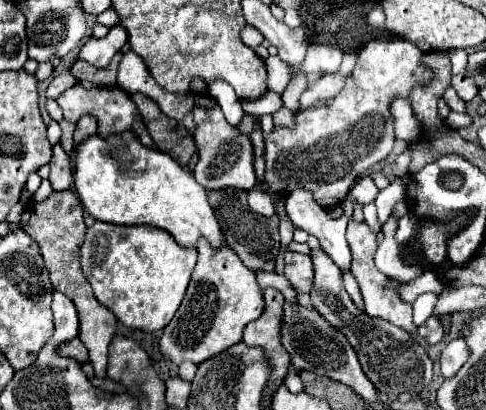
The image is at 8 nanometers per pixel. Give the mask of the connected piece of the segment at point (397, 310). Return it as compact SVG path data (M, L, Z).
M350 218L346 238L348 238L352 254L354 254L352 274L354 274L354 278L360 284L360 292L362 292L362 298L364 298L364 304L366 304L366 314L372 316L372 318L388 320L390 324L394 324L394 326L410 332L410 334L416 334L416 326L412 322L412 306L404 304L398 298L398 292L394 288L386 286L386 276L374 266L374 252L378 248L378 244L376 244L376 232L366 222L356 222L354 218Z

